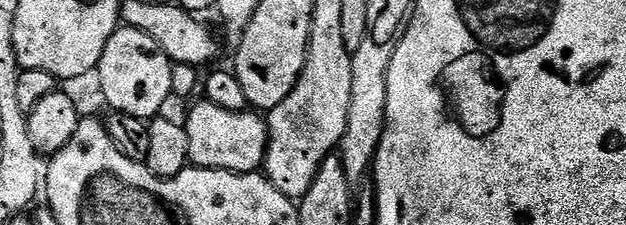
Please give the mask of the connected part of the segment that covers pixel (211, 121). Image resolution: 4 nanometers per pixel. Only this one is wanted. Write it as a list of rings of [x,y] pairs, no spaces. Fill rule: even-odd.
[[[204,99],[198,101],[198,105],[186,117],[183,117],[183,124],[187,131],[187,147],[189,148],[190,162],[198,169],[222,169],[232,173],[258,172],[264,166],[265,148],[269,142],[266,118],[257,111],[236,113],[235,111],[227,111],[223,107],[219,107],[213,101]]]

